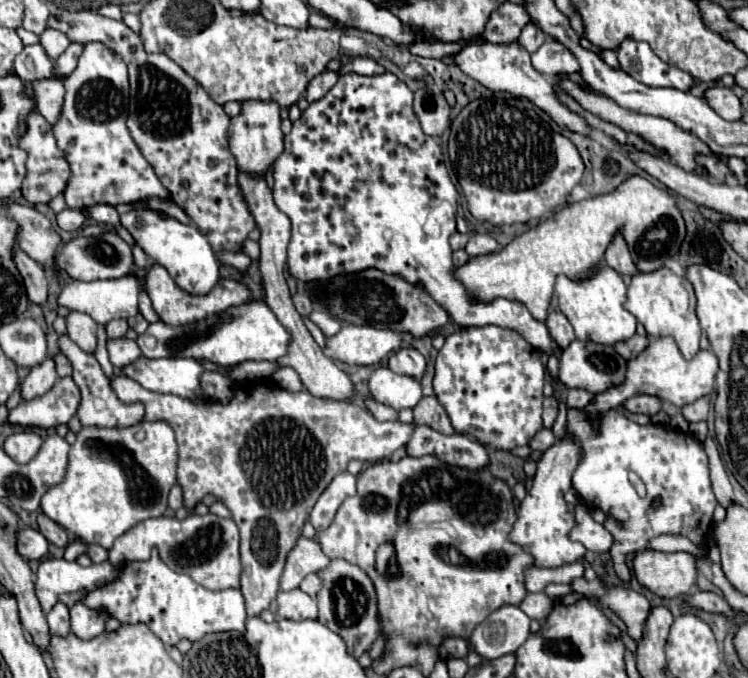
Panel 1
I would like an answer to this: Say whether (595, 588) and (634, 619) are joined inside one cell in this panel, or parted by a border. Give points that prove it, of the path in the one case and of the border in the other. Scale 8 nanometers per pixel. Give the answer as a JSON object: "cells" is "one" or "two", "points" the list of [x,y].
{"cells":"one","points":[[617,599]]}

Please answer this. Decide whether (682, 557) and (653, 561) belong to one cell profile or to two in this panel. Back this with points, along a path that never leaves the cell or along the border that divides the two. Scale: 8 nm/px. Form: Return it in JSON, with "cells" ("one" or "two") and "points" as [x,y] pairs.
{"cells":"one","points":[[672,558],[663,564]]}

